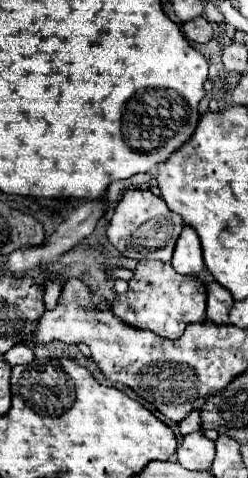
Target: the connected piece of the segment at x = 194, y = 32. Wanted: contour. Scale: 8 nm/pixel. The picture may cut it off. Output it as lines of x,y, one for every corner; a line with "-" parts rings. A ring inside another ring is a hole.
197,17
189,23
185,23
183,31
185,31
187,39
191,39
195,43
209,43
215,37
215,29
205,17

